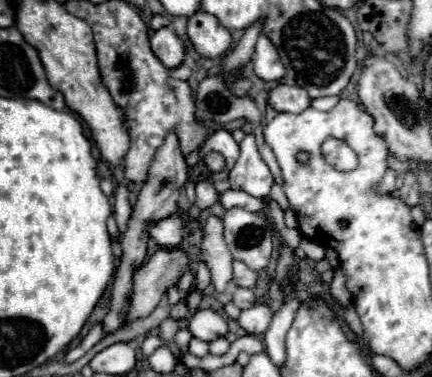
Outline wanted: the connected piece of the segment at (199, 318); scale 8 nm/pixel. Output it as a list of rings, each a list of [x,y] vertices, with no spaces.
[[[197,309],[189,321],[189,331],[193,337],[203,341],[213,341],[227,333],[227,321],[219,311]]]

